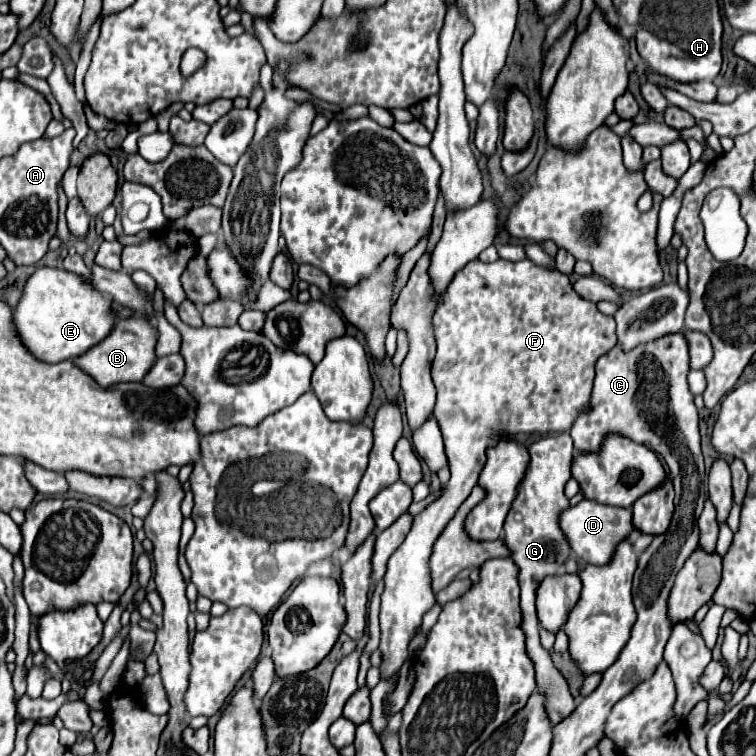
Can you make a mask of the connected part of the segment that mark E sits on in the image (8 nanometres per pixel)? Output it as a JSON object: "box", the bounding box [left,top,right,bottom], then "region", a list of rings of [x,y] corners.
{"box":[12,267,116,363],"region":[[[38,267],[26,281],[20,301],[12,311],[14,329],[22,345],[40,361],[60,363],[74,359],[88,347],[100,343],[116,323],[112,299],[84,283],[78,275],[66,269]]]}

